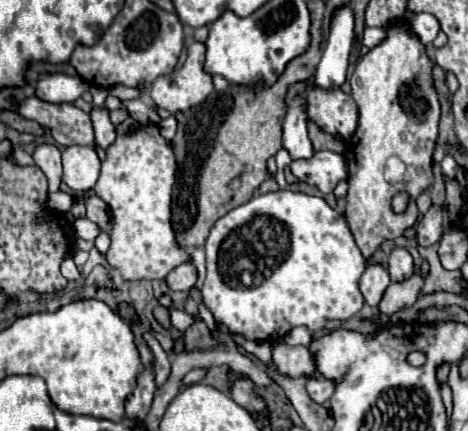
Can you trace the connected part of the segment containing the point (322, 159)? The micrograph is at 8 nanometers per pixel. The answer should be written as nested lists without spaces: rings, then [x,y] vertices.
[[[318,151],[310,159],[292,161],[290,169],[294,177],[318,187],[322,193],[332,193],[336,183],[348,175],[344,157],[332,151]]]

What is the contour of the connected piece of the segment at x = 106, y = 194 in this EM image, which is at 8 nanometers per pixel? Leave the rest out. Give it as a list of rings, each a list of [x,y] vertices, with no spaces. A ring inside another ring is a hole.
[[[156,125],[116,137],[114,145],[106,149],[106,161],[102,161],[102,173],[94,185],[94,193],[112,211],[114,229],[106,259],[124,279],[164,279],[174,267],[188,261],[188,253],[176,245],[170,225],[174,173],[176,161],[172,147]]]

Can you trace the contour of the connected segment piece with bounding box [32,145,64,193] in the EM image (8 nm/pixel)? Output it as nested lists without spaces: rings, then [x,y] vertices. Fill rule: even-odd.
[[[40,145],[32,157],[34,157],[34,163],[46,175],[46,179],[50,183],[50,193],[60,191],[60,183],[62,183],[62,175],[64,175],[60,151],[54,145]]]

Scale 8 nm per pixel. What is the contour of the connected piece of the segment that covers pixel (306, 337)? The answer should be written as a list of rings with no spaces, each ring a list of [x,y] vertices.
[[[296,327],[296,329],[292,329],[286,337],[284,337],[284,341],[288,343],[288,341],[302,341],[300,345],[308,345],[310,341],[312,341],[312,333],[306,329],[306,327]]]

